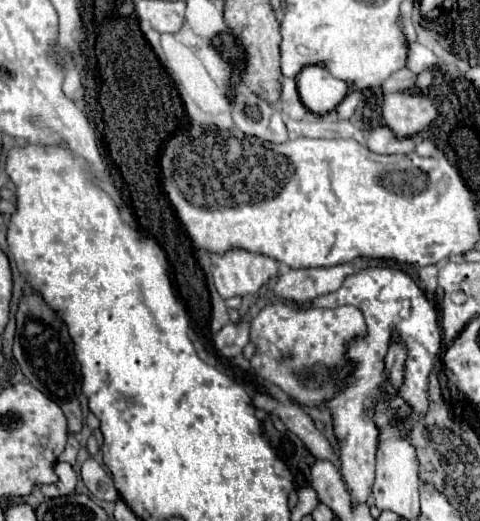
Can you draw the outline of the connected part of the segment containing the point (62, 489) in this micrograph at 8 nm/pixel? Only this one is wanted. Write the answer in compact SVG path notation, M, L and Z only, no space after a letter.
M57 461L55 463L55 473L57 473L59 481L53 483L53 485L41 485L41 493L45 497L69 495L75 489L75 485L77 485L77 473L75 473L75 469L71 467L71 463Z

